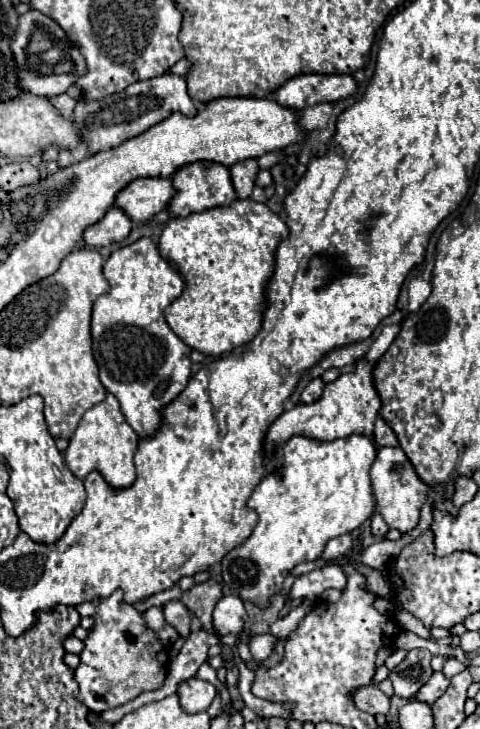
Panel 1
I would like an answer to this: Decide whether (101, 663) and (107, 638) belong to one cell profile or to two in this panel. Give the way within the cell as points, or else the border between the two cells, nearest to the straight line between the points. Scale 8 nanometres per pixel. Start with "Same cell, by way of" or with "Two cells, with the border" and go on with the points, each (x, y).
Same cell, by way of (105, 650)

